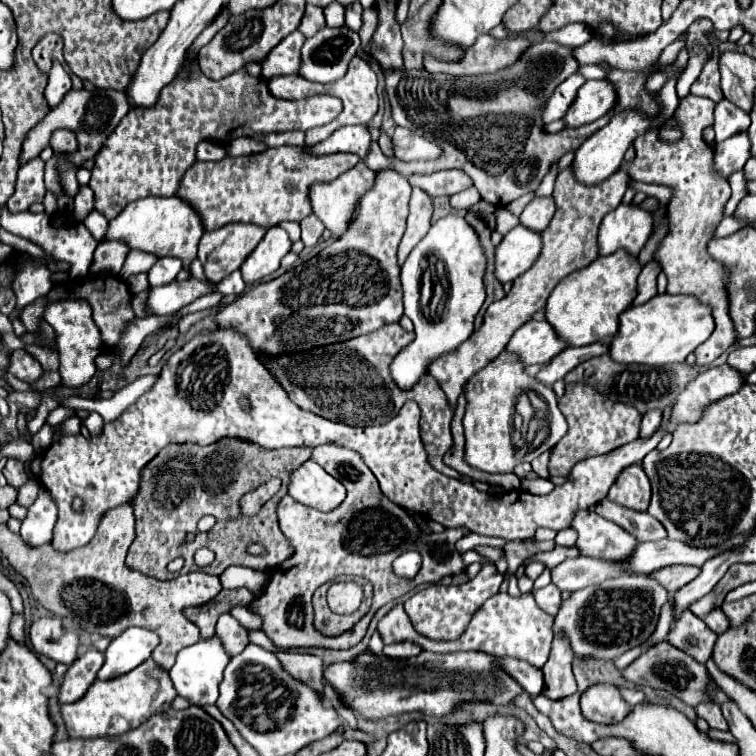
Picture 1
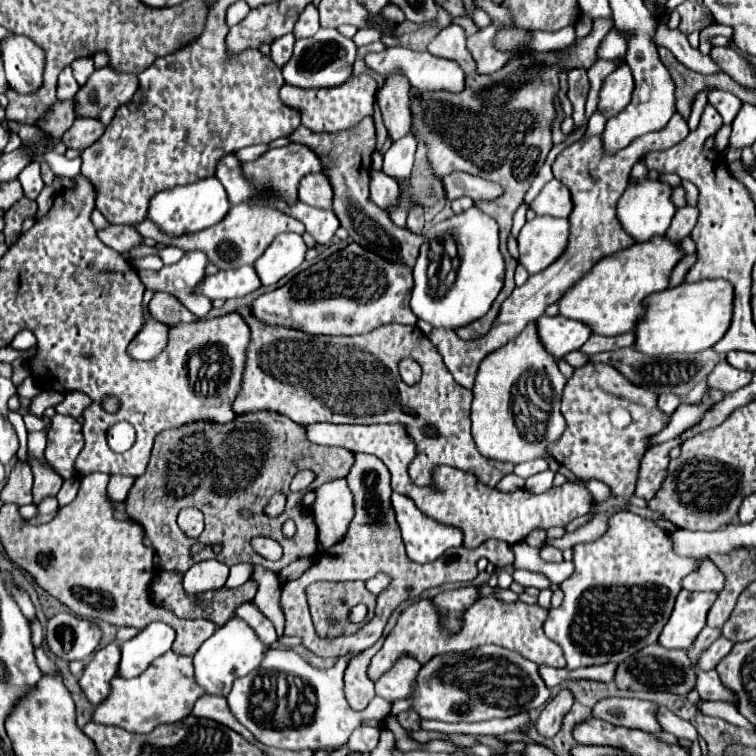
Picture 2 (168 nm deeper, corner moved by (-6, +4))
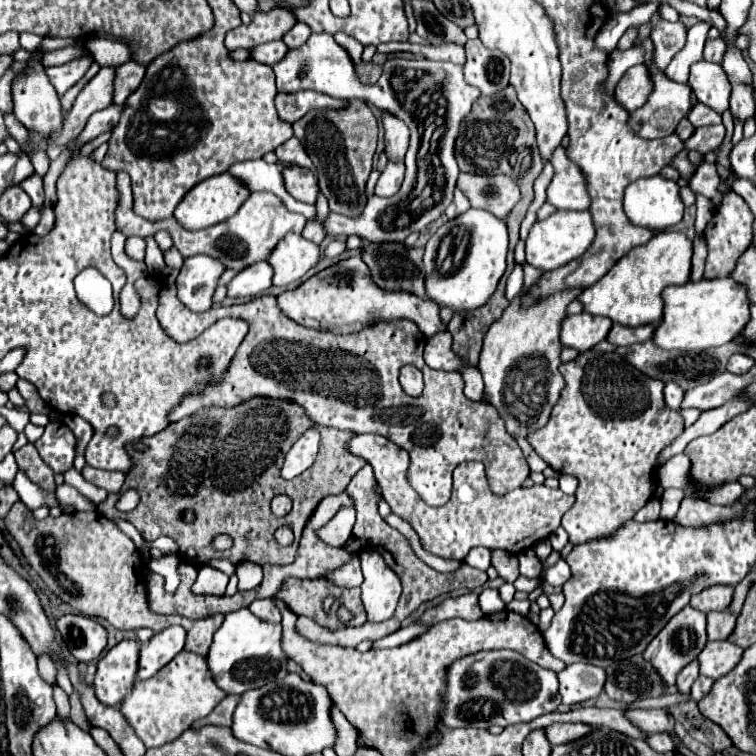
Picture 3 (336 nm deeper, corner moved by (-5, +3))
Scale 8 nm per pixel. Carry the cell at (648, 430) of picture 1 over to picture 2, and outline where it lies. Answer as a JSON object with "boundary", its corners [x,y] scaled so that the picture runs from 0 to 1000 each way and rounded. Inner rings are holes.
{"boundary":[[[880,521],[880,524],[872,524],[872,540],[880,545],[880,548],[890,548],[896,542],[896,537],[901,534],[898,524],[890,524],[890,521]]]}

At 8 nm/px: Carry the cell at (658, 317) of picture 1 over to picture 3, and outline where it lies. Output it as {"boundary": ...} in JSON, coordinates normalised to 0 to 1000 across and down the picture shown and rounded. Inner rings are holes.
{"boundary":[[[929,369],[910,372],[907,377],[881,380],[876,388],[878,417],[868,433],[862,451],[873,462],[897,462],[897,464],[926,464],[939,459],[952,459],[966,454],[989,427],[992,409],[987,380],[971,369]]]}

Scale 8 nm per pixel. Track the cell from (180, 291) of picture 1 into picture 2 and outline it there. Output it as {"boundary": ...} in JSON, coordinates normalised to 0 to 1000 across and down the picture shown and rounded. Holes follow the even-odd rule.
{"boundary":[[[319,352],[313,357],[292,357],[284,365],[274,365],[266,378],[263,386],[269,386],[271,392],[276,392],[279,397],[284,394],[319,394],[327,392],[332,386],[337,386],[345,378],[345,370],[337,360],[335,352]]]}

